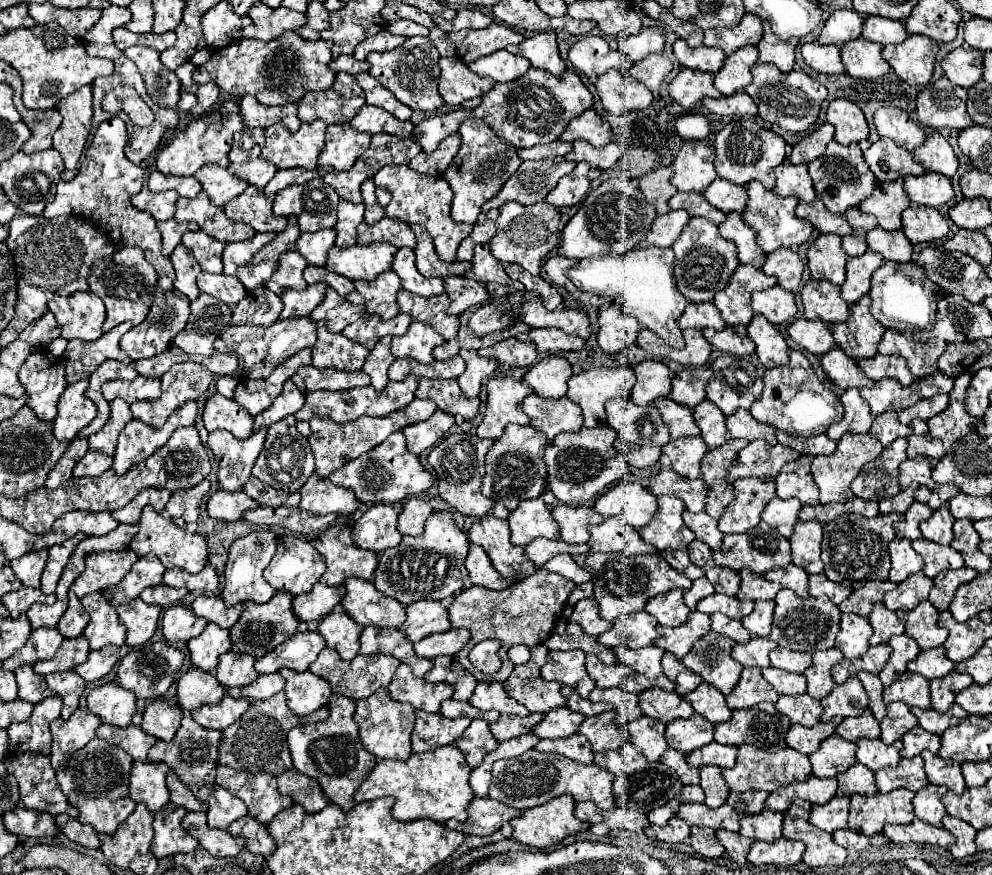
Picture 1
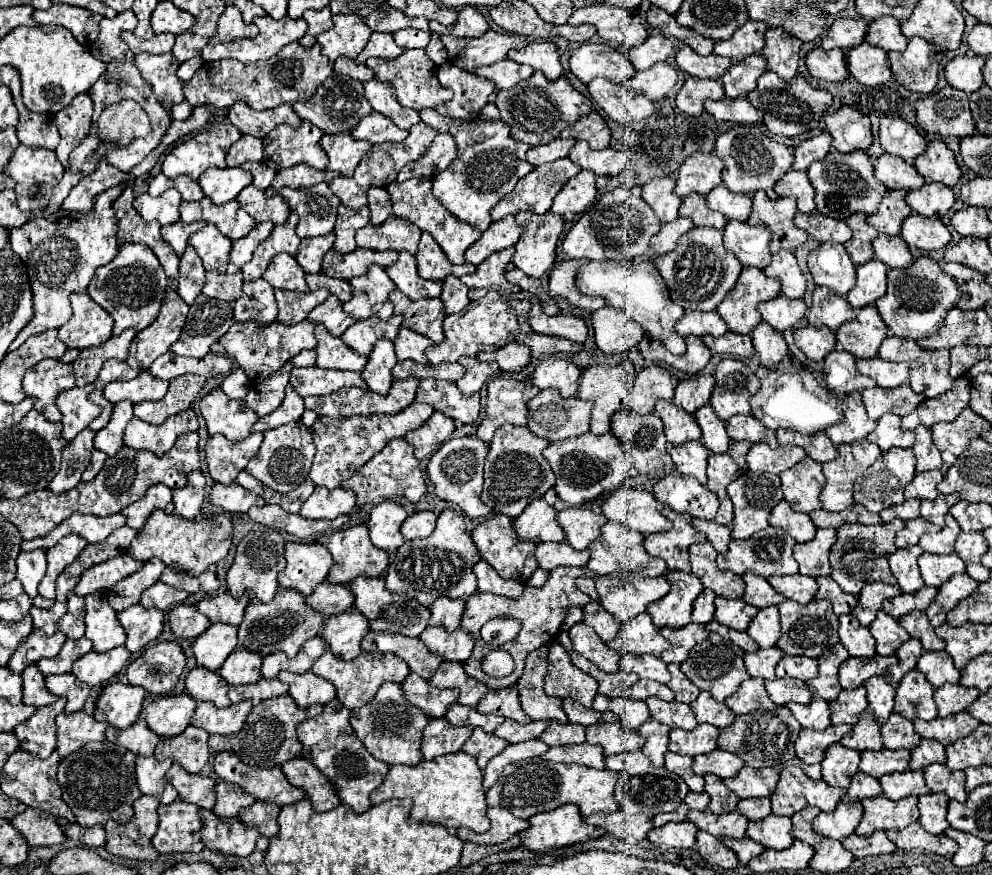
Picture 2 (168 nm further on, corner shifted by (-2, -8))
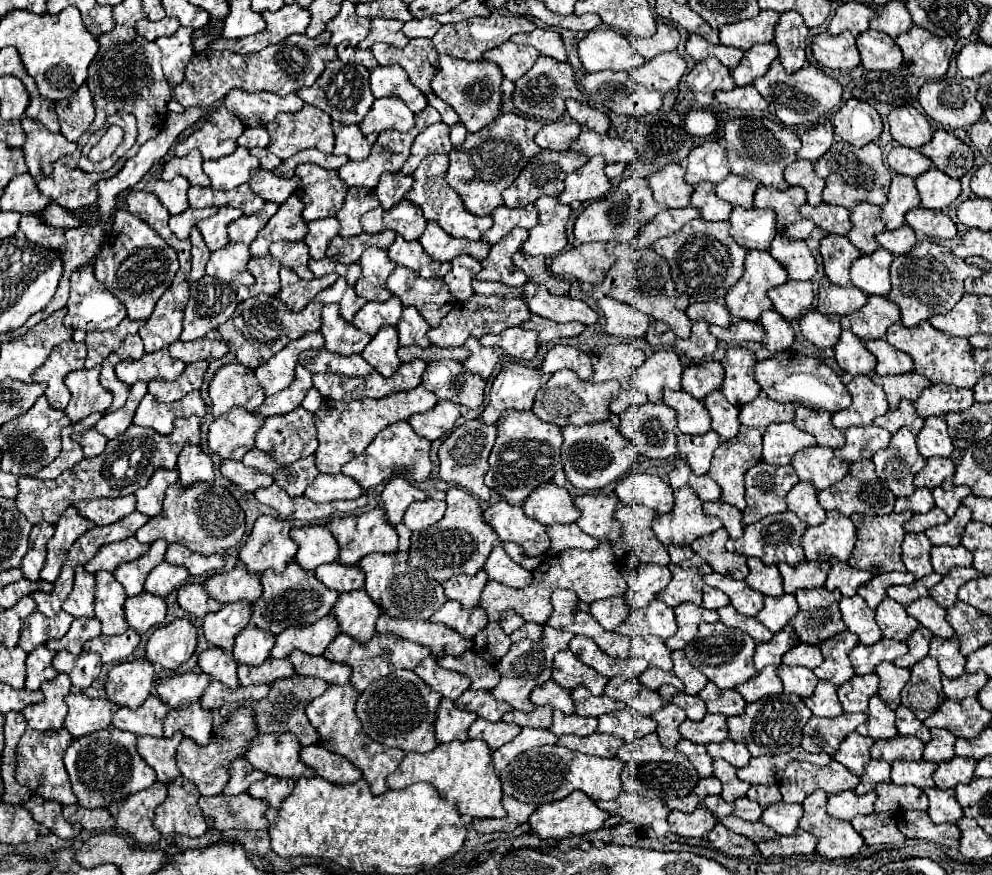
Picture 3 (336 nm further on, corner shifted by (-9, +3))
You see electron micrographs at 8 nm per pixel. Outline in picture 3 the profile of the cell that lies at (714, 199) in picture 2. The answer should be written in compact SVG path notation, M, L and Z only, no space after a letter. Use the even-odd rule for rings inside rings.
M728 175L724 181L720 181L716 185L716 195L724 201L728 201L730 205L740 205L744 209L752 207L752 197L756 191L758 183L746 177L736 177L736 175Z

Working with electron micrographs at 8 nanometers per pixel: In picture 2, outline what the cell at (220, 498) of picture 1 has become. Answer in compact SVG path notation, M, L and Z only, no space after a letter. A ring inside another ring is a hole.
M237 482L225 486L225 484L215 484L211 488L211 504L225 508L227 512L247 512L251 506L263 506L265 500L255 496L253 492L245 490Z

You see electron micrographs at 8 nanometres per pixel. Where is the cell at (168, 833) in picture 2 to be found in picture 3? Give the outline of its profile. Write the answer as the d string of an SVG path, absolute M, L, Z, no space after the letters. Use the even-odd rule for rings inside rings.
M180 777L168 785L168 797L156 809L154 827L162 835L188 835L188 837L202 837L208 831L204 821L202 809L198 807L200 793L194 783Z

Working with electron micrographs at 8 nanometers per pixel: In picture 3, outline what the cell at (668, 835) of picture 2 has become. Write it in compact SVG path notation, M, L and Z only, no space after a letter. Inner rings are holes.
M696 807L692 813L682 813L682 811L670 811L668 815L668 825L674 835L680 837L702 837L708 831L712 831L716 819L706 807ZM676 819L676 821L674 821ZM674 823L676 823L676 833L674 833Z

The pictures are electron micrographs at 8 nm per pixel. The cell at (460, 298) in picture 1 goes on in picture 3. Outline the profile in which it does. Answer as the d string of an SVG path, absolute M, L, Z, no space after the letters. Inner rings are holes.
M458 255L452 261L452 271L444 277L450 293L454 299L458 301L466 301L468 297L472 297L472 279L480 273L480 263L468 255Z

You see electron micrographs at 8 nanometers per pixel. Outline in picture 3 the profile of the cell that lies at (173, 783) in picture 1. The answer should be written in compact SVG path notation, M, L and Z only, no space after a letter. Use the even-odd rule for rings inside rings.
M238 709L230 715L228 721L222 723L222 727L218 731L212 733L208 747L196 747L190 739L182 739L178 753L176 753L178 769L188 781L192 781L198 787L198 791L202 795L220 795L228 783L230 763L246 751L248 741L252 737L256 737L256 723L252 719L252 713L250 713L250 709Z

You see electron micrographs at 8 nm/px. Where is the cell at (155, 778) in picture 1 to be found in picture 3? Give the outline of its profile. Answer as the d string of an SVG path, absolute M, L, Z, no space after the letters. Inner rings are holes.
M176 733L172 739L152 739L152 737L138 737L138 753L140 757L156 771L158 781L170 783L172 779L180 777L176 767L176 747L180 745L182 737Z

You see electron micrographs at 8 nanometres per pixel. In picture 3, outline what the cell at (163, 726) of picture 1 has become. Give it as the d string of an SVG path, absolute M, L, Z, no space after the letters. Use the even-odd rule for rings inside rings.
M188 671L184 675L162 679L156 691L162 703L166 703L170 709L178 709L186 707L188 703L196 703L204 695L208 683L210 679L202 671Z

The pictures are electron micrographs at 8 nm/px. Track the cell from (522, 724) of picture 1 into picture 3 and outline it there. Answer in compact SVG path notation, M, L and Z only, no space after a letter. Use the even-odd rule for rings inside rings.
M548 705L536 707L532 713L520 713L520 711L512 709L502 719L506 723L516 723L520 727L542 727L542 729L548 729L552 725L552 707L548 707Z

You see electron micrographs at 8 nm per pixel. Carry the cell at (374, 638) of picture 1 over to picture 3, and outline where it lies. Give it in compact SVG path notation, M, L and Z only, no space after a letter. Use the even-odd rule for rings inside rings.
M380 615L376 623L376 633L398 635L402 639L414 641L430 649L434 659L446 655L460 655L472 647L472 641L460 639L456 631L444 625L436 625L430 621L410 621L410 619L392 619L390 615Z

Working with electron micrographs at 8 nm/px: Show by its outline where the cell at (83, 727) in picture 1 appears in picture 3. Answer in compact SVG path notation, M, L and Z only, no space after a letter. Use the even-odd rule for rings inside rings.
M78 691L66 697L66 705L68 715L64 729L68 729L74 739L100 729L108 729L112 725L112 715L118 709L116 703L110 703L106 699L92 699Z

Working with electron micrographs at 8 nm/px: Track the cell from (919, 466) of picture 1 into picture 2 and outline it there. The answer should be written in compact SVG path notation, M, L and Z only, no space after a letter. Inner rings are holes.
M939 470L919 472L911 480L911 484L905 488L905 498L919 498L919 500L935 500L939 496L937 484L943 480L943 474Z

